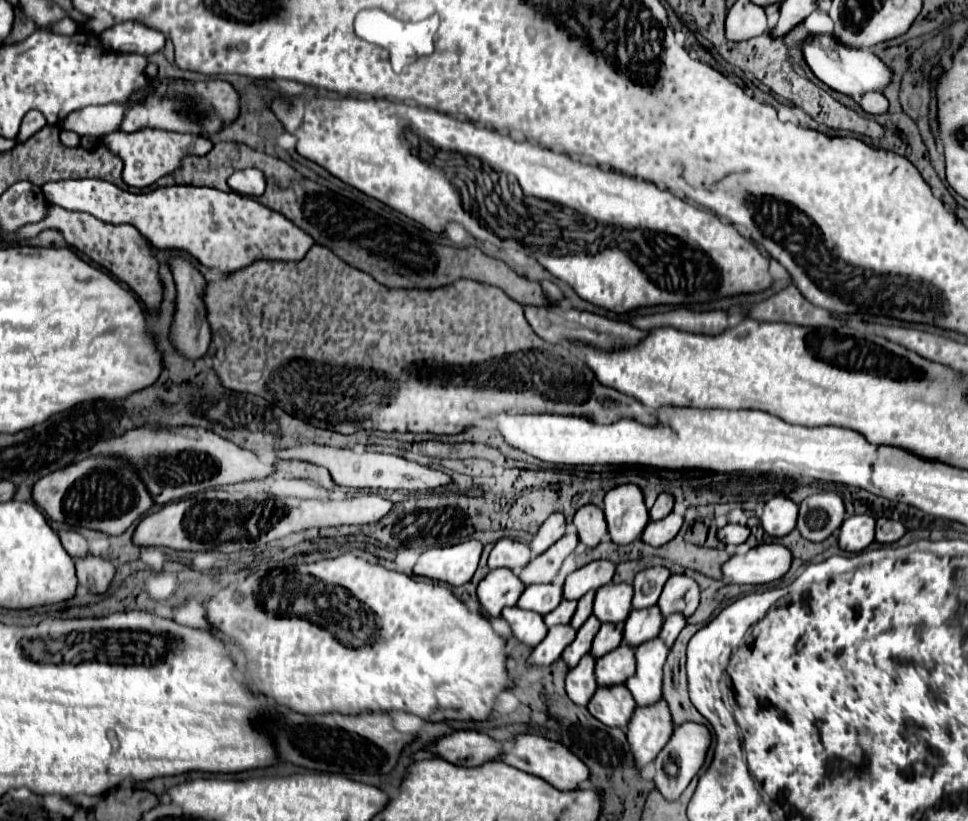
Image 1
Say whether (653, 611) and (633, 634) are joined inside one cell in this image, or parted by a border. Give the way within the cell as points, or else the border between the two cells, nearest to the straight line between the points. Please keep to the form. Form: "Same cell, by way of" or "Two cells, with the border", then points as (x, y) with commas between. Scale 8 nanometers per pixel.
Same cell, by way of (647, 628), (640, 636)

